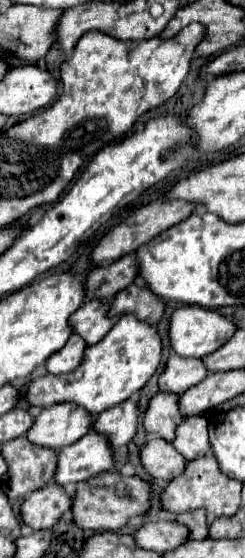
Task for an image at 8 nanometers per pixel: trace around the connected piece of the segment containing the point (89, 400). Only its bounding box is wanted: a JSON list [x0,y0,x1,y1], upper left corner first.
[24,315,160,419]

